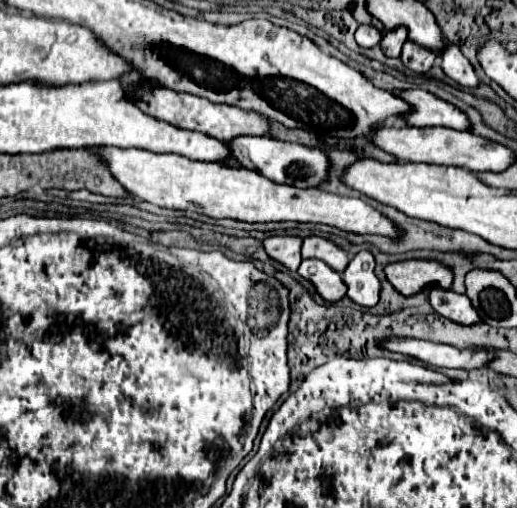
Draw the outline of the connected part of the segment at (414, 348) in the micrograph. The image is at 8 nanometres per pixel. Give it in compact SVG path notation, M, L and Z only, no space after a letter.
M391 338L383 344L387 350L401 352L413 358L419 358L431 366L441 366L441 368L481 368L487 366L491 360L489 352L471 352L469 348L457 350L449 344L433 344L425 340L413 340L413 338Z

